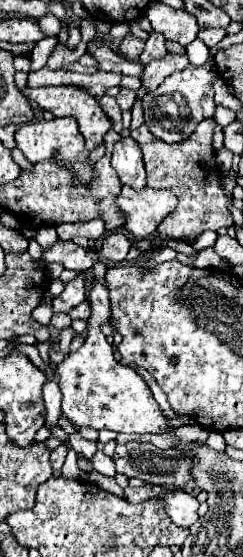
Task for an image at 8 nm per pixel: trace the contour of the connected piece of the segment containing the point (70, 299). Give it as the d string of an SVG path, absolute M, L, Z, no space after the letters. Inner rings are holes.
M78 272L78 276L66 284L64 292L52 300L52 308L56 314L70 312L74 306L86 300L86 294L88 294L88 274Z

